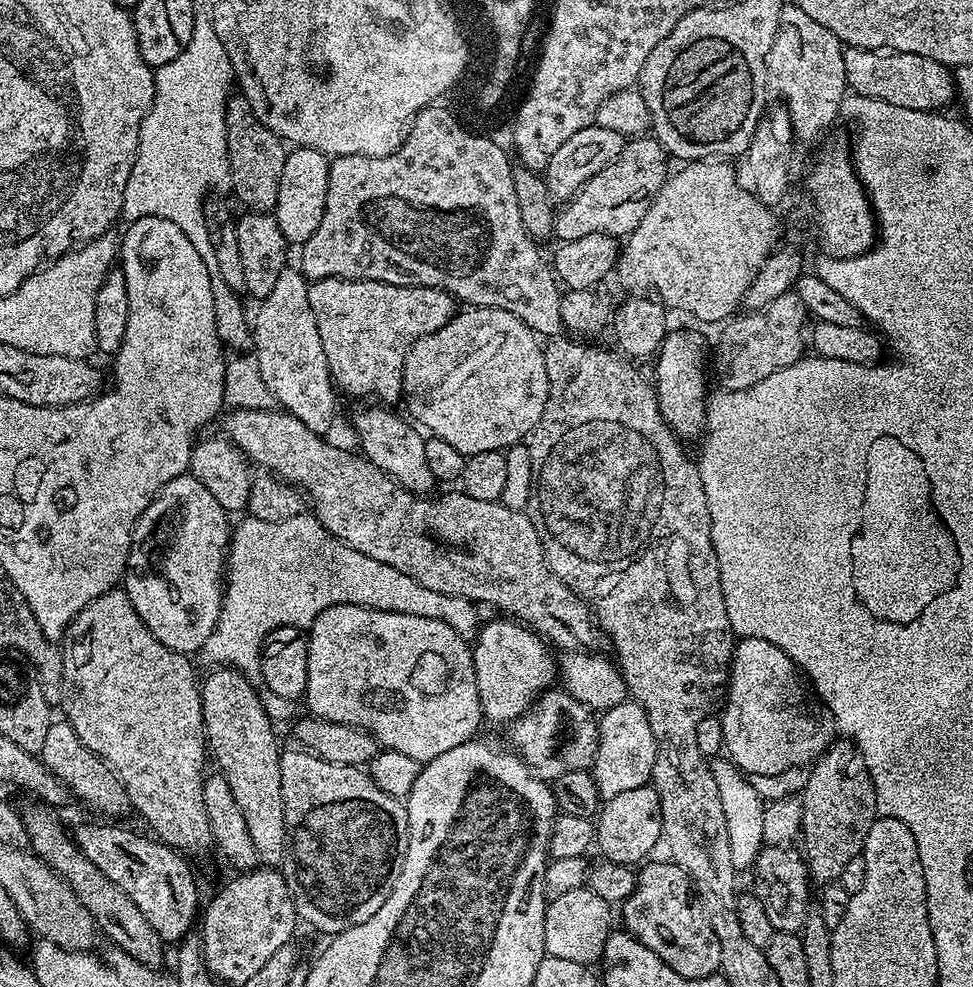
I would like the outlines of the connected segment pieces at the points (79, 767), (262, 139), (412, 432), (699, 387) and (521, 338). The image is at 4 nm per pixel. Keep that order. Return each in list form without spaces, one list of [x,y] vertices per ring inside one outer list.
[[[57,719],[46,730],[46,742],[42,742],[42,750],[38,754],[40,760],[52,771],[57,778],[67,786],[69,793],[76,796],[92,812],[97,812],[97,817],[112,818],[108,816],[120,816],[129,811],[130,805],[126,798],[126,790],[122,782],[112,772],[101,756],[96,756],[74,734],[74,726],[68,724],[67,719]]]
[[[243,94],[228,97],[226,114],[228,135],[228,180],[236,200],[250,212],[271,213],[278,202],[278,186],[282,183],[282,166],[286,166],[289,149],[252,113],[250,102]]]
[[[375,407],[364,408],[352,416],[356,436],[360,439],[359,451],[367,460],[374,462],[374,466],[378,466],[387,476],[397,480],[406,490],[417,494],[431,493],[434,478],[430,474],[429,464],[426,463],[425,433],[415,423],[405,419],[403,415],[400,417],[398,413],[392,412],[396,410],[391,407]]]
[[[680,328],[677,332],[672,330],[665,335],[660,350],[654,357],[654,387],[660,403],[660,413],[672,431],[685,441],[692,440],[695,436],[697,439],[704,430],[704,410],[710,395],[708,380],[704,377],[704,359],[707,361],[709,356],[709,349],[704,349],[702,333]]]
[[[473,308],[457,311],[446,326],[434,330],[434,334],[426,334],[414,342],[414,346],[406,354],[404,359],[404,395],[403,403],[408,403],[407,415],[413,421],[419,422],[431,435],[442,438],[442,442],[450,442],[454,450],[458,450],[467,458],[483,452],[498,452],[508,450],[511,444],[516,444],[520,439],[531,433],[538,421],[542,418],[544,407],[548,401],[548,375],[546,374],[546,362],[544,361],[544,349],[535,332],[531,332],[525,324],[514,314],[497,308]]]

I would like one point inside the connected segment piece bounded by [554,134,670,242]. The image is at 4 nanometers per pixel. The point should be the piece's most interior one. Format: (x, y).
(614, 201)

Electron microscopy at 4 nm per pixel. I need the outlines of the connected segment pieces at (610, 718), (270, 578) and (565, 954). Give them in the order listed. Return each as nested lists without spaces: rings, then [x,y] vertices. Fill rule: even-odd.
[[[626,698],[613,708],[603,709],[598,721],[600,733],[597,752],[590,771],[600,791],[601,801],[605,802],[614,798],[614,794],[622,794],[626,790],[638,790],[651,781],[656,743],[654,730],[650,730],[646,710],[642,710],[637,700]]]
[[[301,514],[286,518],[286,522],[262,522],[248,516],[240,525],[232,528],[226,561],[224,605],[214,626],[214,634],[206,638],[202,656],[209,660],[209,665],[236,668],[246,677],[259,677],[260,647],[274,629],[278,626],[294,626],[297,630],[307,630],[318,618],[318,614],[322,614],[322,610],[335,604],[360,604],[374,610],[434,618],[438,622],[446,622],[446,626],[450,626],[463,640],[469,642],[475,641],[482,627],[482,619],[476,613],[478,608],[473,601],[454,594],[438,594],[438,590],[429,590],[427,586],[422,586],[422,582],[414,582],[410,574],[402,574],[402,570],[394,570],[394,566],[386,566],[386,562],[374,562],[374,558],[358,554],[358,550],[335,540],[316,521],[315,515]]]
[[[587,886],[578,890],[566,890],[566,894],[558,894],[548,900],[548,909],[546,910],[546,922],[544,923],[544,950],[547,955],[554,958],[566,958],[570,962],[578,962],[579,964],[595,965],[604,955],[604,947],[606,946],[606,938],[608,933],[613,931],[612,924],[613,909],[602,898],[598,898],[598,894],[594,894],[594,890],[590,890]]]

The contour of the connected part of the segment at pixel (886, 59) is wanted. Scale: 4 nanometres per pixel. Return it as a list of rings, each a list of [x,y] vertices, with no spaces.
[[[845,47],[844,65],[848,88],[855,95],[890,102],[890,106],[906,106],[930,112],[947,109],[944,107],[957,99],[956,81],[949,65],[940,64],[922,54]]]

